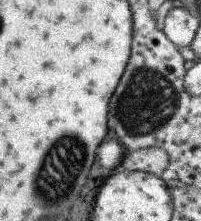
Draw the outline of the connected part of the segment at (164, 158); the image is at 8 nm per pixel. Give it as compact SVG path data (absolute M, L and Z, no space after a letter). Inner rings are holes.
M159 146L127 152L121 168L128 171L146 172L162 177L170 165L170 155Z

